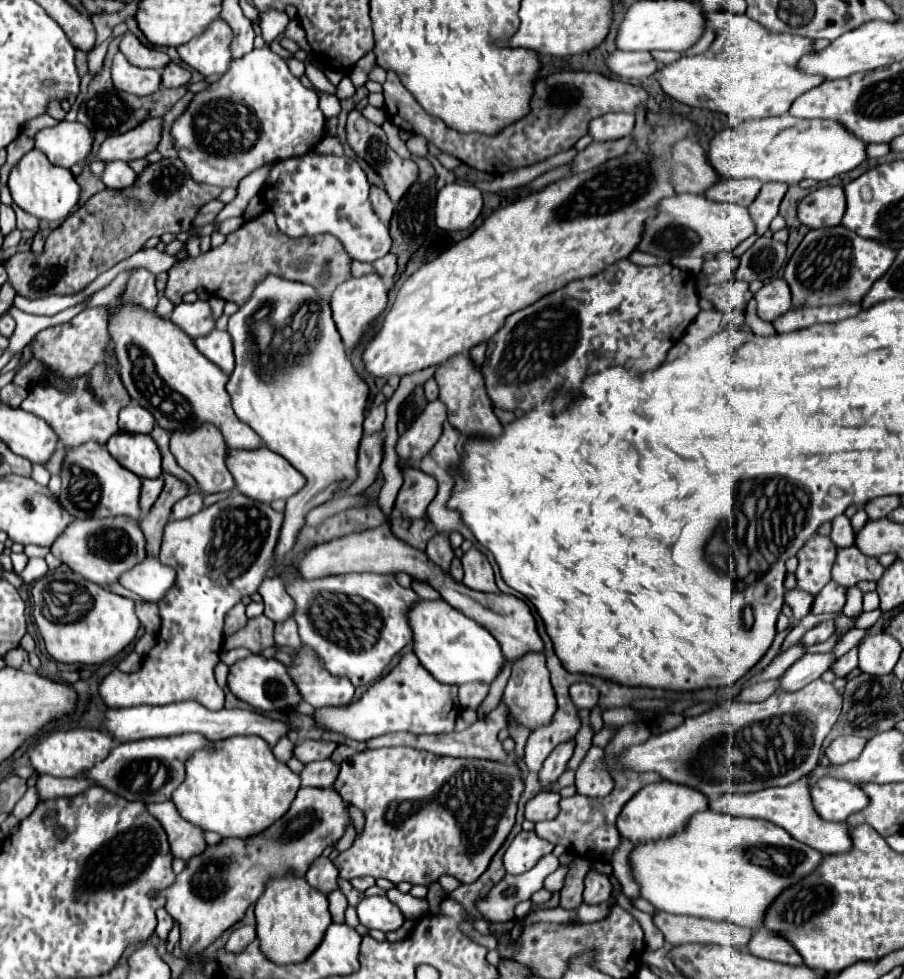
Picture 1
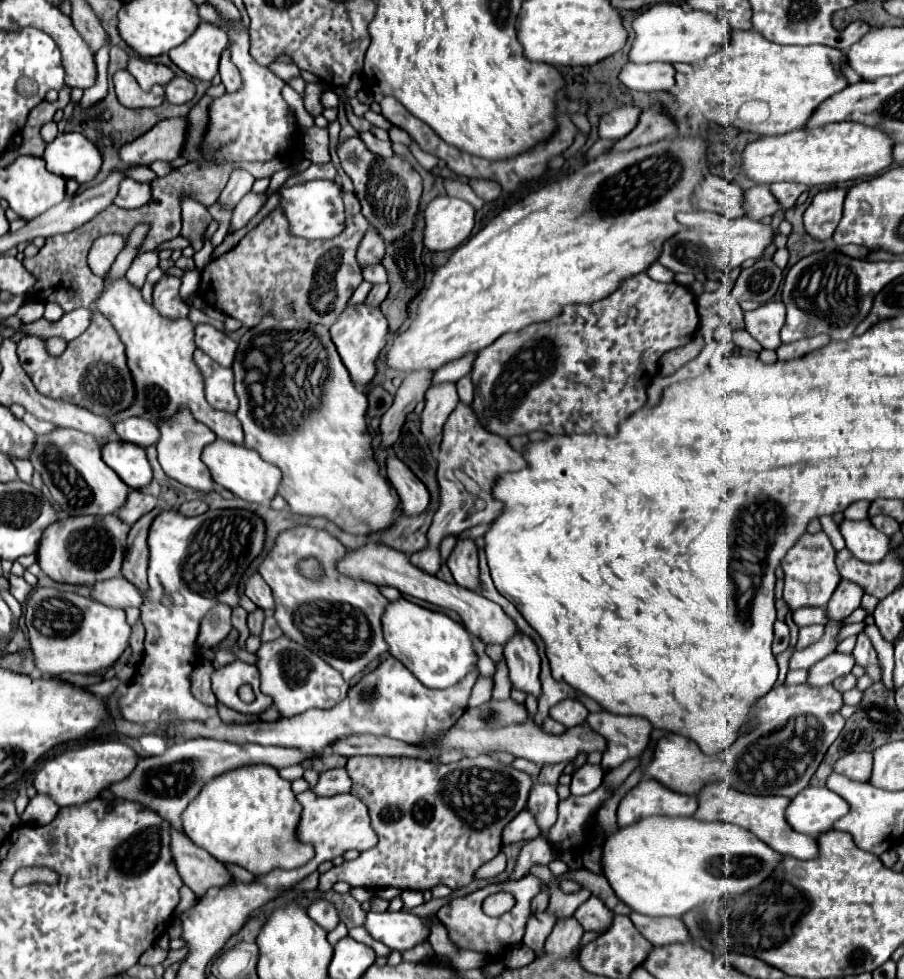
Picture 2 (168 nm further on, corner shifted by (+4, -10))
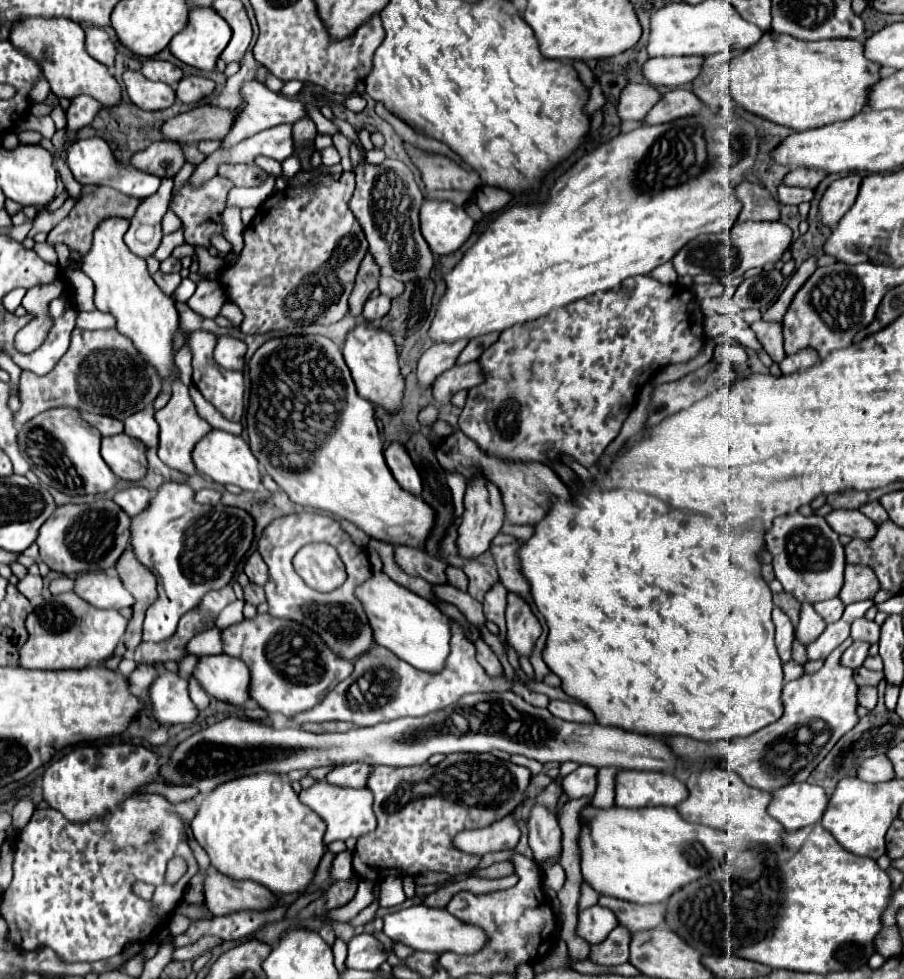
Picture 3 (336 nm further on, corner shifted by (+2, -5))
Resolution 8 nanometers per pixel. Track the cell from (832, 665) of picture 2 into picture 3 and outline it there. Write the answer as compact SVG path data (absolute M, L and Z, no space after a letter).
M854 642L844 654L842 654L842 666L846 668L858 668L868 656L868 644L866 642Z

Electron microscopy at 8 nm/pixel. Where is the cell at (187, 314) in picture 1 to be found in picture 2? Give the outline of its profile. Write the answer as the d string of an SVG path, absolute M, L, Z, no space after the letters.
M196 325L196 347L202 349L218 365L230 367L234 361L238 343L232 341L226 333L214 329L212 325Z

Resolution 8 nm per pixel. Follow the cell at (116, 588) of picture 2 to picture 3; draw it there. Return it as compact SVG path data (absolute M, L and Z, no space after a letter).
M90 572L90 574L78 576L74 592L96 608L116 608L116 610L120 610L120 608L126 608L126 606L134 606L134 596L122 586L122 580L118 576L108 576L106 572Z

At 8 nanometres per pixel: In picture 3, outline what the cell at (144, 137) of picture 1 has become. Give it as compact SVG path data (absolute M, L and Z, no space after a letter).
M206 104L166 120L160 132L164 140L178 144L196 144L202 140L224 138L232 122L234 122L234 112Z

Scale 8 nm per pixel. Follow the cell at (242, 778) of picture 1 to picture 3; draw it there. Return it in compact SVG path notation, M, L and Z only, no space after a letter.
M250 774L224 782L210 794L202 796L190 828L198 844L210 856L210 862L222 874L230 878L254 880L278 894L302 892L312 880L316 866L324 856L322 836L326 832L326 824L298 800L298 794L282 774Z

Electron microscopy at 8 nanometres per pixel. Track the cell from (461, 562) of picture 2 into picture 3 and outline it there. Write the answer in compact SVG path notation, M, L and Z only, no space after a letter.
M482 476L474 478L468 484L466 496L464 496L464 506L466 512L462 516L462 522L458 526L458 538L456 538L456 548L458 548L458 556L472 560L476 556L480 556L482 552L486 552L490 548L490 540L498 534L498 530L504 524L504 506L502 506L502 496L496 490L496 486L488 480L484 480Z

